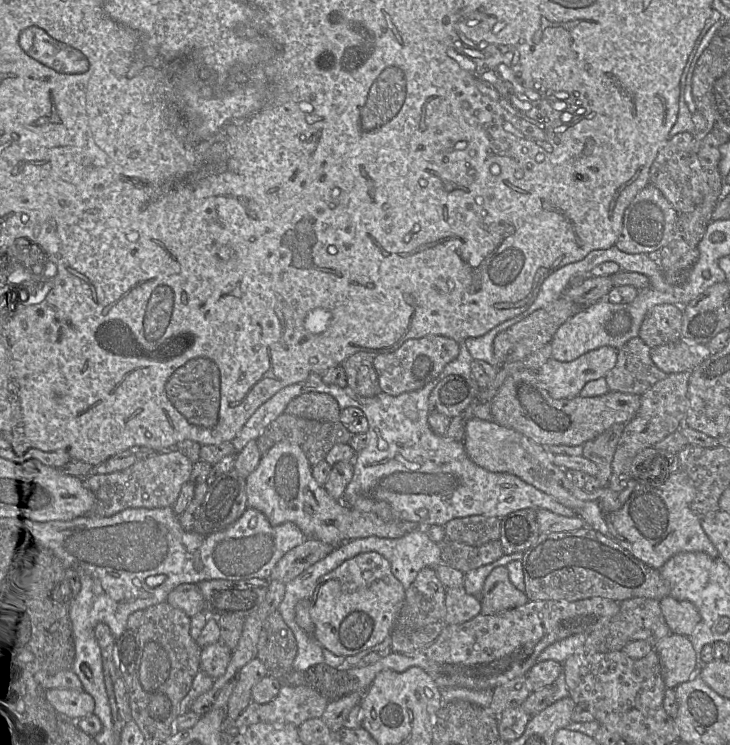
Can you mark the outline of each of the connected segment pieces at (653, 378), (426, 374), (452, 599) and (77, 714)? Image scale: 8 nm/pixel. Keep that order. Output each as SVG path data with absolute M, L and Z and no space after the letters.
M634 337L618 349L615 366L605 375L610 391L641 396L655 383L667 377L650 357L651 348Z
M428 335L419 339L409 339L398 349L374 356L373 364L382 392L397 396L416 391L437 380L444 367L459 355L460 344L448 337Z
M463 587L445 590L446 624L464 623L481 613L481 603Z
M48 689L43 694L53 710L67 719L77 720L94 714L94 700L84 689Z

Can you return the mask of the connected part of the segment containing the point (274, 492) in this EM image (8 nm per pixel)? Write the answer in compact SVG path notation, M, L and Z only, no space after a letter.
M287 441L275 444L266 454L262 455L257 468L246 478L246 494L247 507L261 511L272 526L291 522L303 532L307 540L316 539L331 545L341 545L352 539L369 536L400 538L419 528L418 524L411 521L386 522L374 514L353 510L342 501L334 500L314 479L312 466L302 448Z

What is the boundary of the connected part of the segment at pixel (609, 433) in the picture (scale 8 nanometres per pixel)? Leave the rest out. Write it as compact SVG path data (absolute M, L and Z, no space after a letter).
M614 424L605 432L583 445L583 456L598 467L596 478L602 486L609 486L614 453L625 424Z

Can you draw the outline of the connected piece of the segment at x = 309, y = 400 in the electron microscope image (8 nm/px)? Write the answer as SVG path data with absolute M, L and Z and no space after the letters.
M305 392L292 399L284 413L318 421L340 421L340 406L330 394Z

